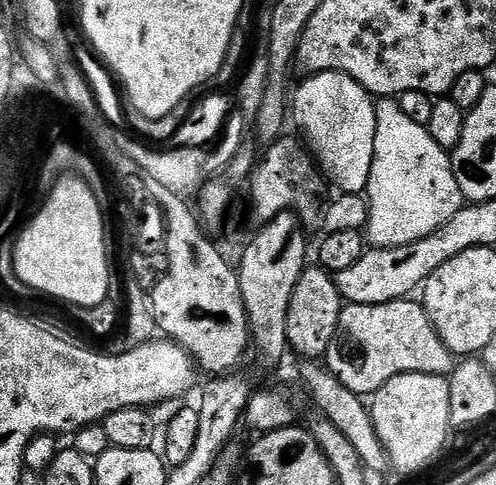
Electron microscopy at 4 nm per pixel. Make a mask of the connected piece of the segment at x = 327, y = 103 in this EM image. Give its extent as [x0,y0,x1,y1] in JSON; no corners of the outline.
[291,73,377,195]

